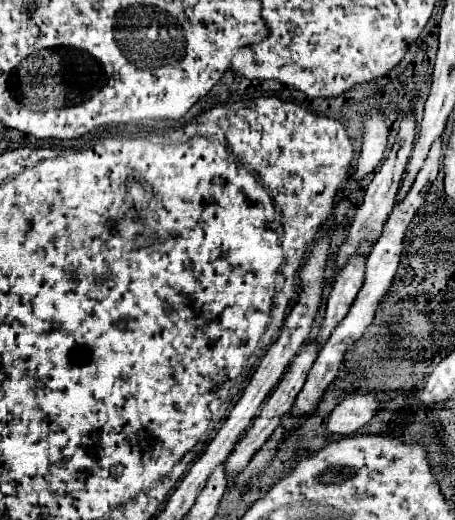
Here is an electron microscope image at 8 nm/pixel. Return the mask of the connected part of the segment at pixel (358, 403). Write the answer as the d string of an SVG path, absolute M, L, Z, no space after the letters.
M354 396L340 402L328 416L326 430L336 436L352 436L376 414L378 402L374 396Z

